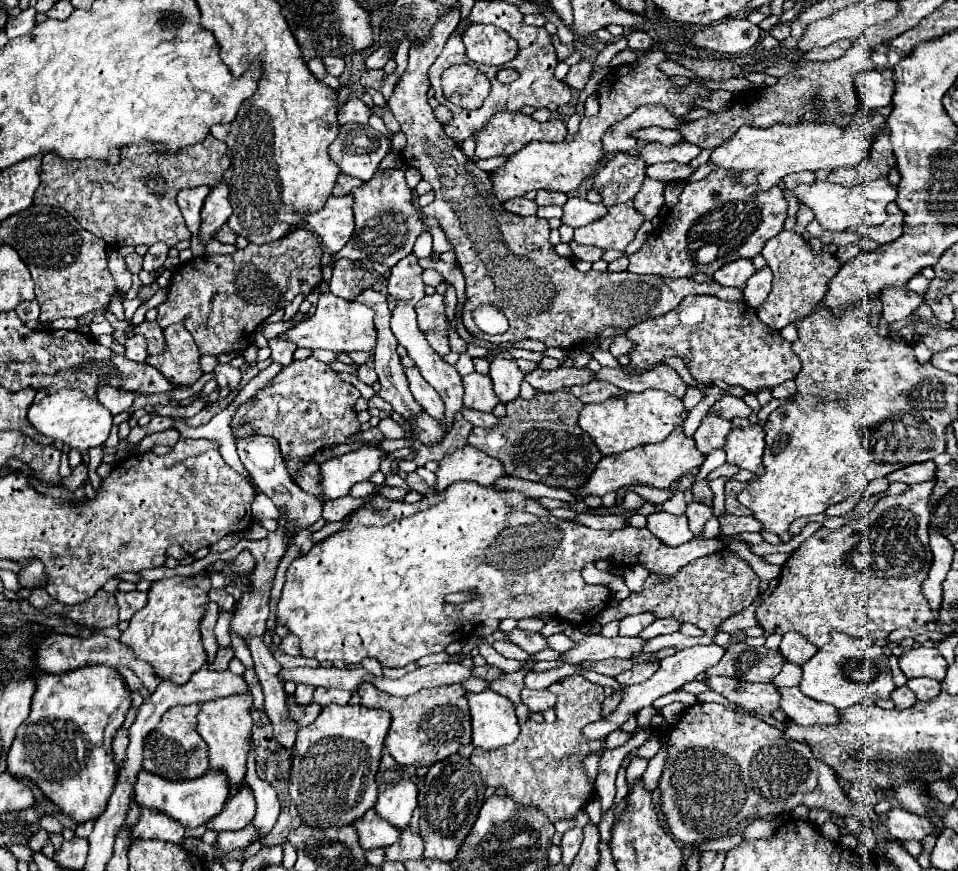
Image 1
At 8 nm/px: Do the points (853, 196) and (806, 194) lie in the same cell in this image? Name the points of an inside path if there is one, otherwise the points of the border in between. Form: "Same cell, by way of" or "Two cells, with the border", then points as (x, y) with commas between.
Same cell, by way of (851, 205)

